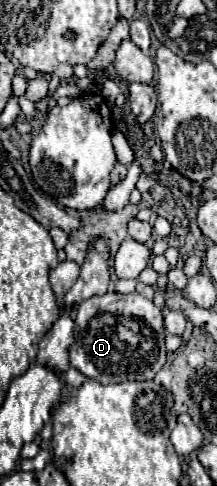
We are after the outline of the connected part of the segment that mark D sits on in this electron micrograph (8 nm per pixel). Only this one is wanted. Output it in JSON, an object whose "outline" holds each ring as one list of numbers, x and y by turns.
{"outline":[[106,292,104,296,92,296,80,302,76,308,70,364,86,378,98,380,100,384,152,380,156,372,166,364,162,310,156,308,152,300,136,292]]}

